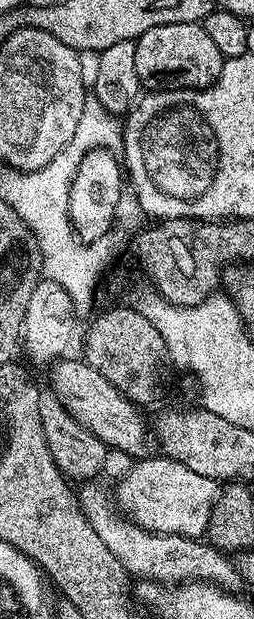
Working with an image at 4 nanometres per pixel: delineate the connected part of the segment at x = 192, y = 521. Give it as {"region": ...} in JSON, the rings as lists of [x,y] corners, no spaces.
{"region":[[[157,455],[147,461],[138,461],[126,473],[118,493],[126,504],[126,513],[133,524],[141,529],[149,529],[154,533],[180,533],[184,537],[201,538],[210,528],[210,516],[214,510],[214,503],[218,500],[220,485],[215,478],[205,477],[192,467],[188,467],[179,461],[173,461],[171,457]]]}

